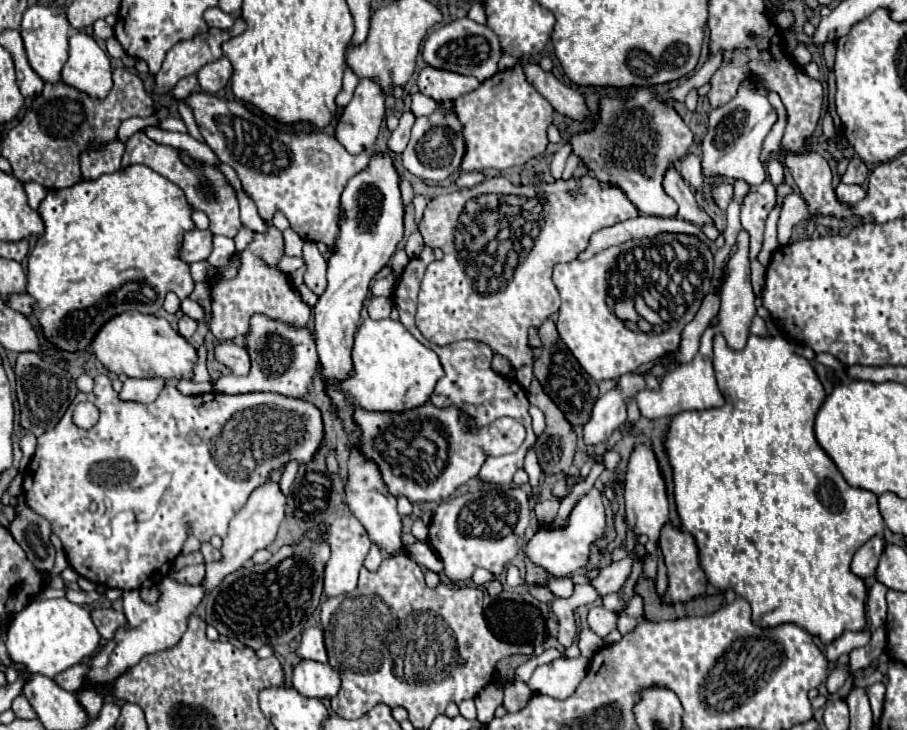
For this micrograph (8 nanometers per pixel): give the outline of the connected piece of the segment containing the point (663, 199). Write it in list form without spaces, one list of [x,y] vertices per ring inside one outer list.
[[[633,88],[629,98],[623,102],[619,98],[603,98],[601,100],[601,120],[599,124],[587,132],[571,138],[573,152],[587,164],[589,170],[595,172],[595,176],[601,182],[611,182],[623,188],[625,196],[637,206],[641,214],[651,214],[651,216],[675,216],[677,214],[677,204],[673,198],[669,198],[661,186],[665,170],[675,162],[681,160],[689,146],[693,142],[693,134],[687,128],[687,124],[679,118],[679,114],[673,110],[671,104],[665,104],[655,98],[651,88]]]

